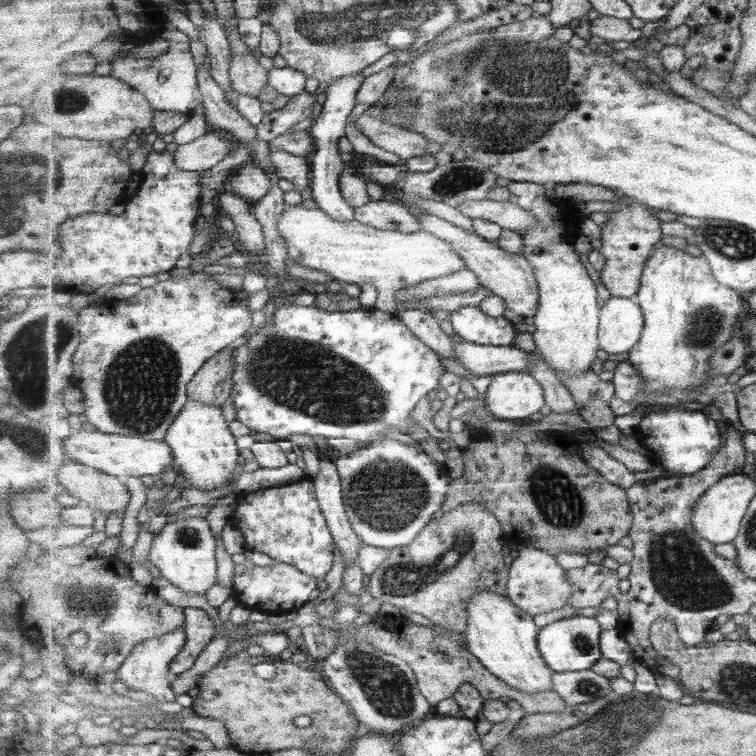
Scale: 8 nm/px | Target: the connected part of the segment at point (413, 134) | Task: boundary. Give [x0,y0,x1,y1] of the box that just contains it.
[354,112,431,161]

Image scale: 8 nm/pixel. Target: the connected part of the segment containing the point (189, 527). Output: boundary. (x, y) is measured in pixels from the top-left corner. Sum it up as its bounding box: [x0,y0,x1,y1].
[150,517,218,595]

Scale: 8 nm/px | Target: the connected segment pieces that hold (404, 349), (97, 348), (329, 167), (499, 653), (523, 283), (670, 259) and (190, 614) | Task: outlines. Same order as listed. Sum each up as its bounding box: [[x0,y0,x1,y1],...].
[[230,302,447,448],[74,273,253,440],[309,72,365,220],[466,590,556,694],[415,210,539,319],[628,243,751,399],[171,607,218,675]]

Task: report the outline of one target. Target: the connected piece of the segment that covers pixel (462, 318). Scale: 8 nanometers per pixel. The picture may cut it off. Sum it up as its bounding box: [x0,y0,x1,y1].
[451,308,520,346]

